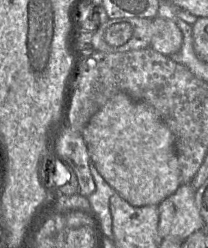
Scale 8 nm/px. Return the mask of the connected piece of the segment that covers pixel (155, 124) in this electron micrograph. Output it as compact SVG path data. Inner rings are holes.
M118 93L90 119L82 136L100 174L133 206L159 205L181 185L174 136L148 103Z

